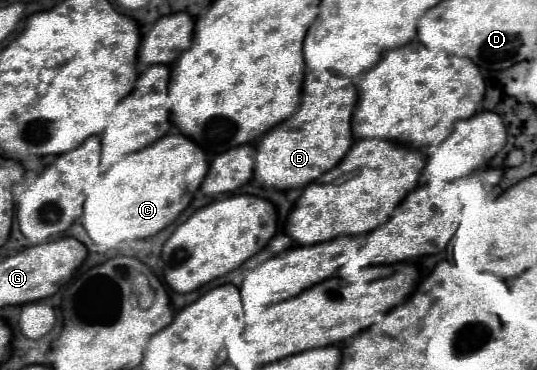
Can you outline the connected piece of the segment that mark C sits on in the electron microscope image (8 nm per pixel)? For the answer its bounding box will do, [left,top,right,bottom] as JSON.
[78,134,208,250]

